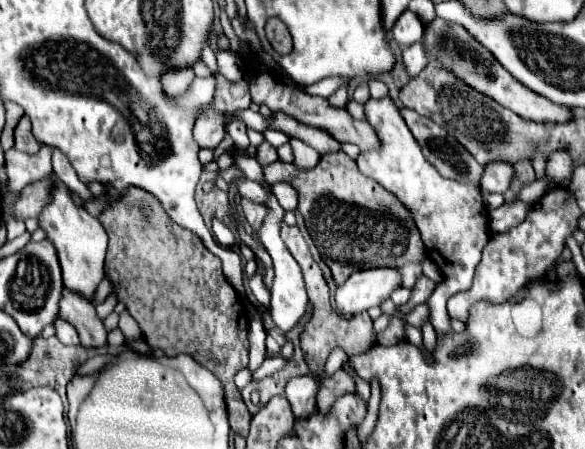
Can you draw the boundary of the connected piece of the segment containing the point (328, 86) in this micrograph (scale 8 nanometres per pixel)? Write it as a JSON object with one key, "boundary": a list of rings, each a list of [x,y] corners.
{"boundary":[[[325,78],[313,86],[307,86],[305,92],[311,96],[321,96],[321,98],[329,98],[339,86],[345,86],[347,82],[343,78]]]}

